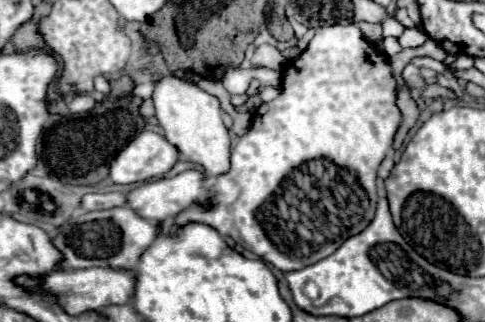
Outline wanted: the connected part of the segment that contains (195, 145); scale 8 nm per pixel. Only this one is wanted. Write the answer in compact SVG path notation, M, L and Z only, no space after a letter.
M165 75L155 81L153 105L155 117L165 131L165 139L179 149L181 159L203 165L207 175L229 171L229 131L223 123L223 109L215 95L177 75Z

